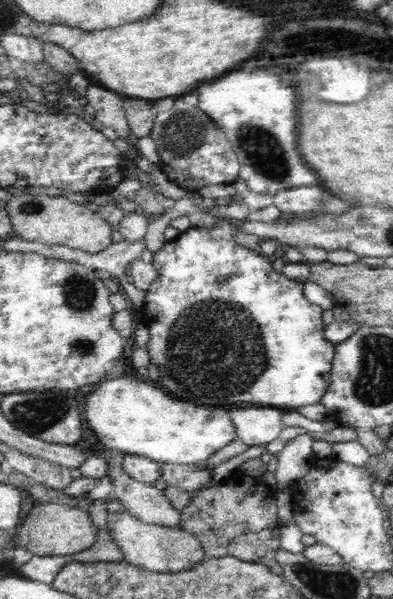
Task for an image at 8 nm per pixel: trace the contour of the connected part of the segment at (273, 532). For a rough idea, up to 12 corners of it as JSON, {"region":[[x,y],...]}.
{"region":[[277,524],[259,533],[238,535],[228,556],[259,563],[284,577],[275,558],[280,549]]}

